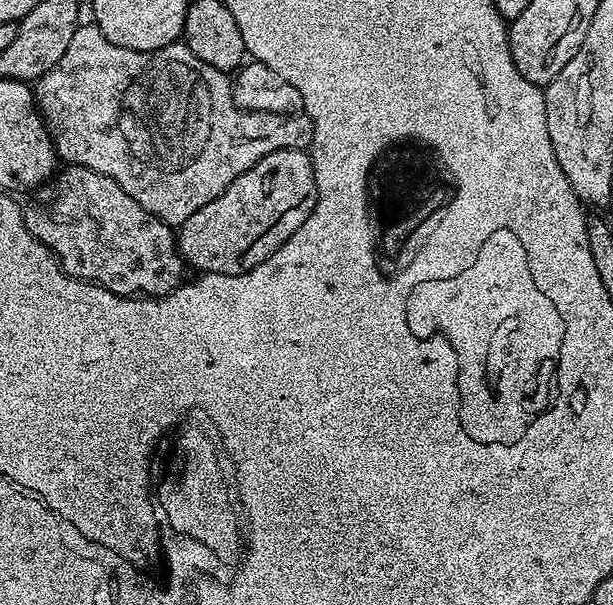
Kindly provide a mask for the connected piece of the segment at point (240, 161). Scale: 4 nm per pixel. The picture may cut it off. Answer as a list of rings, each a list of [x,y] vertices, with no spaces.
[[[94,23],[80,24],[75,30],[73,39],[69,39],[69,48],[45,75],[34,82],[33,92],[39,107],[39,112],[43,114],[43,120],[47,123],[47,129],[51,132],[51,141],[55,145],[56,154],[60,158],[64,157],[64,162],[72,165],[84,165],[87,169],[92,169],[98,173],[109,175],[120,187],[127,192],[145,211],[149,211],[157,219],[161,219],[172,227],[178,227],[193,215],[193,211],[201,211],[205,203],[213,203],[233,179],[245,175],[253,163],[265,159],[265,155],[273,155],[273,151],[285,151],[286,149],[310,150],[313,139],[313,123],[308,119],[307,114],[300,111],[297,113],[248,113],[237,107],[237,103],[231,94],[233,81],[230,76],[213,67],[209,63],[201,63],[193,51],[189,51],[186,43],[176,43],[166,45],[157,51],[133,51],[129,47],[117,47],[105,39],[105,35],[100,31],[99,26]]]

